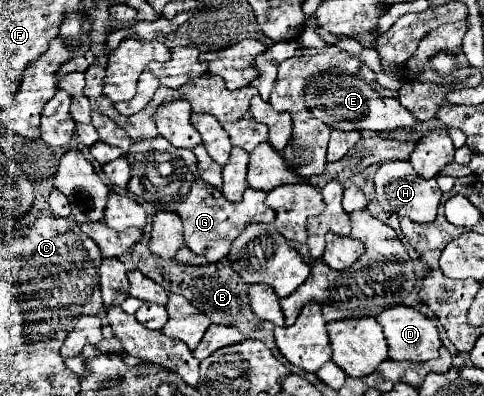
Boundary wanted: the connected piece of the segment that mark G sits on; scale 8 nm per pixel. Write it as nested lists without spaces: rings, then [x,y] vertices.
[[[163,137],[145,139],[133,143],[127,151],[127,161],[131,167],[131,181],[127,185],[129,193],[143,197],[161,211],[173,211],[183,221],[185,245],[197,253],[205,255],[211,263],[227,257],[233,239],[253,223],[273,223],[275,212],[265,207],[267,193],[248,187],[244,199],[239,203],[227,201],[221,191],[209,187],[203,179],[195,175],[195,155],[189,149],[177,149],[169,145]]]

